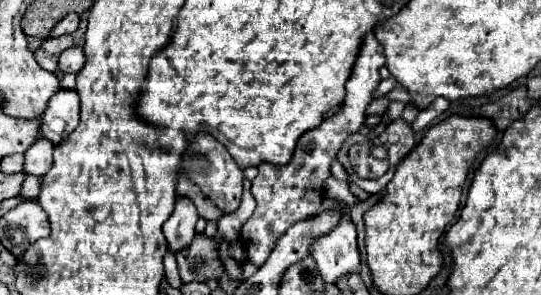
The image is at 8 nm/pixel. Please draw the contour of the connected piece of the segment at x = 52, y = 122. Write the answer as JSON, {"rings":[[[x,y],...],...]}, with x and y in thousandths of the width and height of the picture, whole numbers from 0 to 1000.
{"rings":[[[109,302],[94,349],[87,356],[87,390],[79,390],[76,451],[102,492],[120,471],[146,417],[146,322],[128,302]]]}

